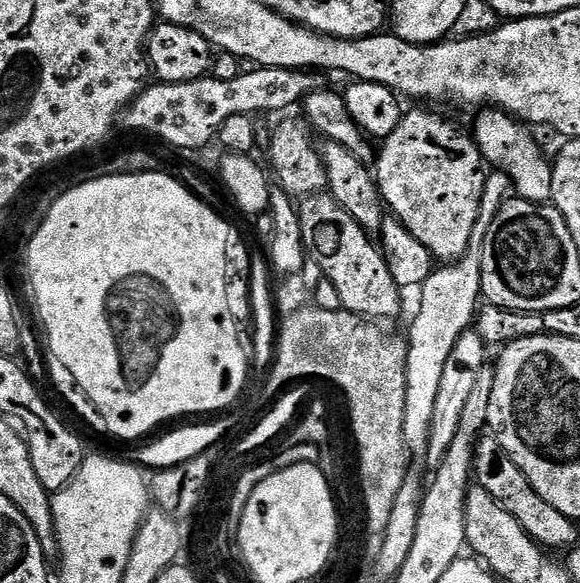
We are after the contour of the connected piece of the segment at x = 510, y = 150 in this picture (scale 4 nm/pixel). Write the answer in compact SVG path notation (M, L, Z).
M487 108L480 114L483 115L475 122L473 137L484 163L506 174L514 193L526 202L550 203L552 163L543 155L542 148L531 139L532 131L522 121L498 108Z

